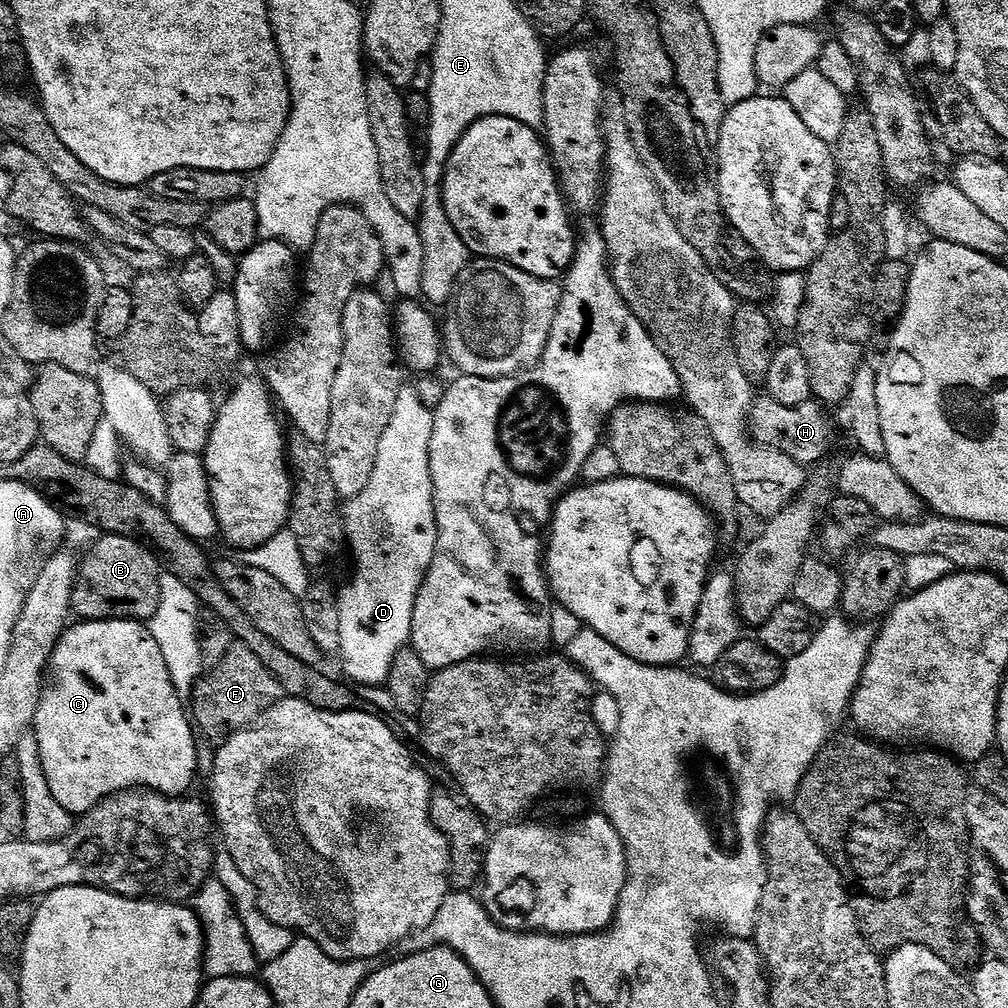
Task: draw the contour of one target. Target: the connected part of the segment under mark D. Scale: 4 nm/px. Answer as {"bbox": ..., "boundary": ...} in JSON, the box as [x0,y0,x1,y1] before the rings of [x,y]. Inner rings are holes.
{"bbox":[338,386,438,685],"boundary":[[[411,386],[401,387],[394,414],[390,414],[390,422],[378,442],[374,472],[364,489],[342,508],[346,544],[350,552],[352,548],[356,573],[352,584],[338,592],[338,659],[344,667],[343,675],[353,685],[383,685],[397,653],[412,638],[416,595],[424,584],[438,542],[430,478],[433,430],[433,409],[418,402],[418,394]]]}

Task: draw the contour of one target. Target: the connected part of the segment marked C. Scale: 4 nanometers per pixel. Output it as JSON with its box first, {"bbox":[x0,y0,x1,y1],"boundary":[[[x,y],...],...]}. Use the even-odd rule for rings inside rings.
{"bbox":[31,620,196,814],"boundary":[[[86,620],[74,624],[65,627],[56,648],[52,651],[52,657],[48,659],[47,671],[50,675],[43,685],[40,701],[36,706],[36,716],[32,719],[31,731],[36,738],[40,765],[46,774],[48,793],[66,811],[73,814],[91,812],[95,804],[102,802],[114,792],[147,790],[161,792],[164,796],[187,793],[187,788],[196,776],[196,740],[192,737],[194,728],[190,723],[185,701],[177,694],[174,682],[170,682],[170,670],[166,670],[166,662],[162,662],[162,650],[158,650],[158,642],[154,642],[151,631],[139,620]]]}

